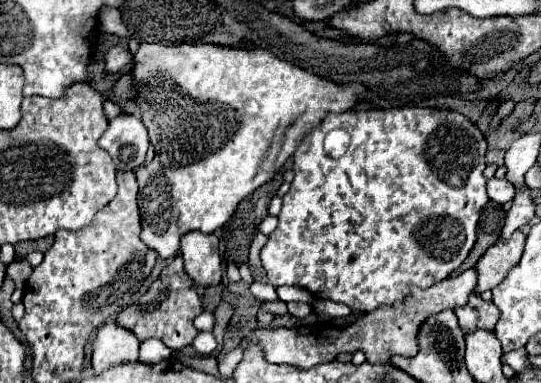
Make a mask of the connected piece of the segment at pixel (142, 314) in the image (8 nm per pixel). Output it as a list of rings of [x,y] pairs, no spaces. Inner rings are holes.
[[[177,254],[169,266],[165,266],[159,274],[157,280],[149,286],[145,294],[133,304],[129,304],[115,322],[127,330],[131,330],[135,336],[139,336],[139,342],[149,340],[149,338],[159,338],[163,340],[171,350],[181,350],[193,342],[197,336],[197,328],[193,326],[193,320],[203,312],[203,302],[195,290],[193,280],[189,280],[189,274],[183,268],[183,258]]]

